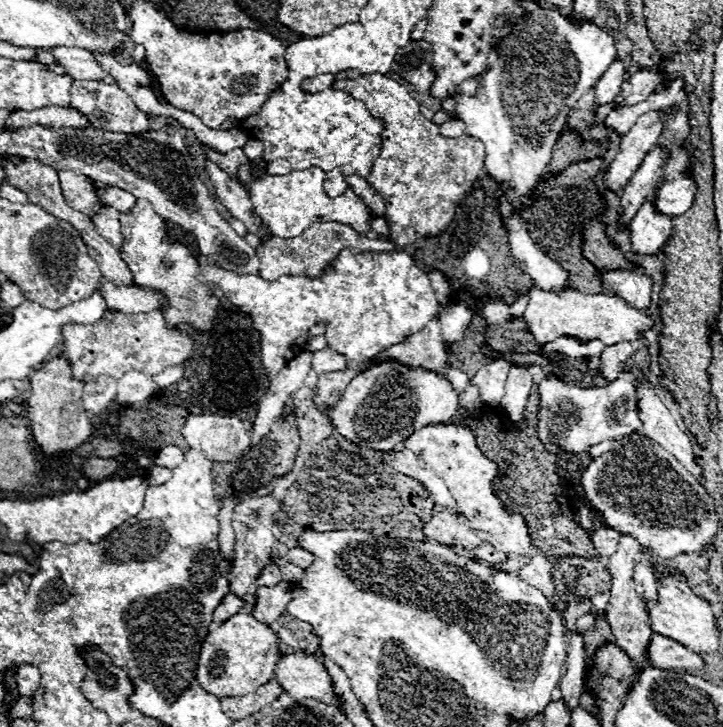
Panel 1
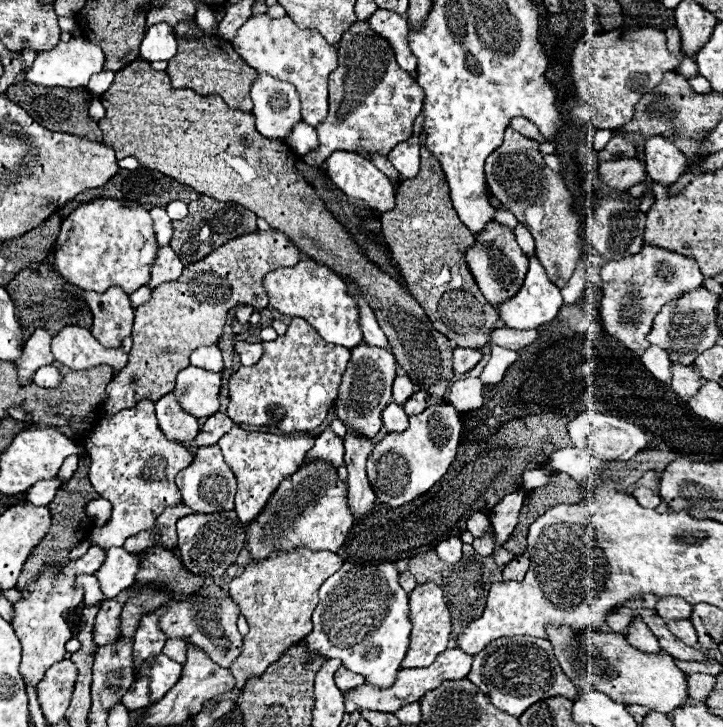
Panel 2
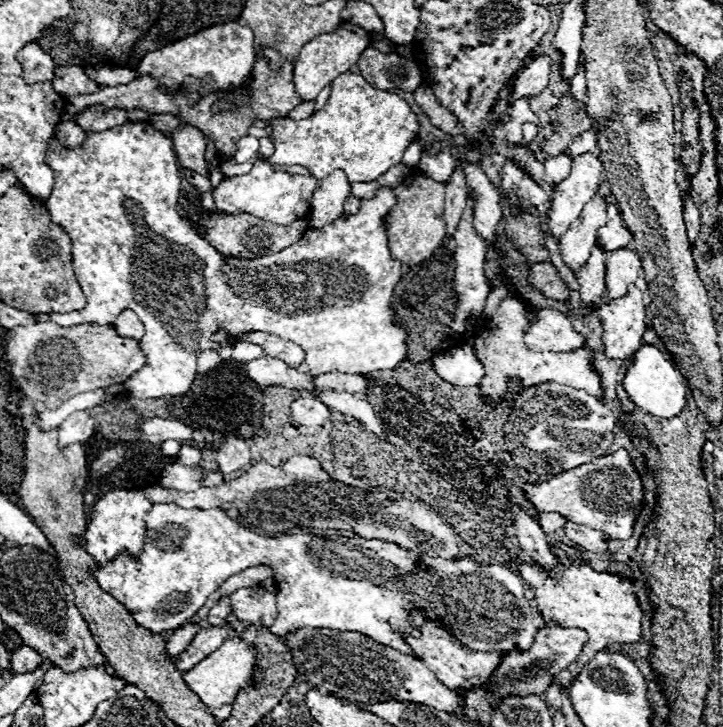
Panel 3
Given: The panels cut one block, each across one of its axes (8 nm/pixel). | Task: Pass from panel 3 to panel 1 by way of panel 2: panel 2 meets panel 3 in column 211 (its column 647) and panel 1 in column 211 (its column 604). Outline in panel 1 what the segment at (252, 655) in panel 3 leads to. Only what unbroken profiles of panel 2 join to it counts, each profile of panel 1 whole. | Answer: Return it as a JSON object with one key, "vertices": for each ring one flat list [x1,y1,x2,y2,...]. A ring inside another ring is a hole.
{"vertices":[[234,614,222,624,214,624,200,650,196,678,202,688,218,698,244,696,266,684,280,658,278,636,266,624,260,624,252,614]]}

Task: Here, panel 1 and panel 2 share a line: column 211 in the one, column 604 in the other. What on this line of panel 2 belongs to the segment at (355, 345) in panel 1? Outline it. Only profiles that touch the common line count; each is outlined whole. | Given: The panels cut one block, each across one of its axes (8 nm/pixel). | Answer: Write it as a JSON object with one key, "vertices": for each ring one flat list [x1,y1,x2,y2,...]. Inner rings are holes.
{"vertices":[[644,246,638,254,626,256,618,262,608,262,600,268,602,276,602,302,600,316,606,332,626,348,636,354,642,354,650,348,646,336,650,334,654,316,662,310,664,304,702,286,702,274,698,272,698,264,694,258,670,252,658,246]]}

